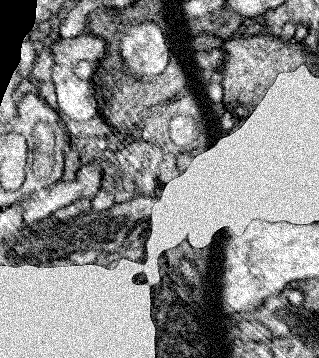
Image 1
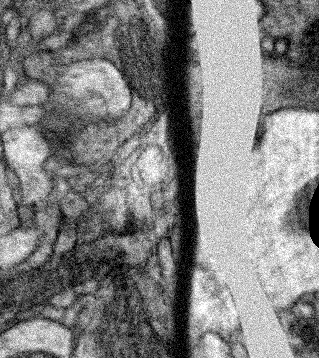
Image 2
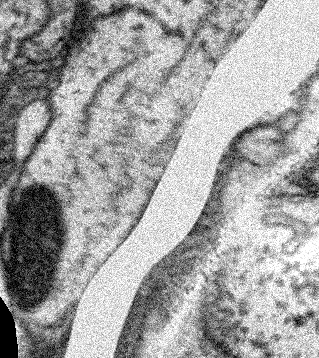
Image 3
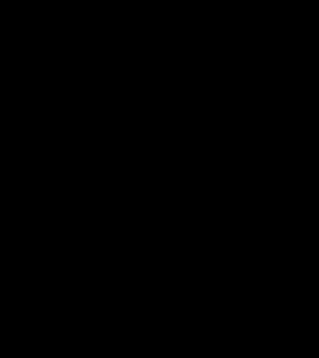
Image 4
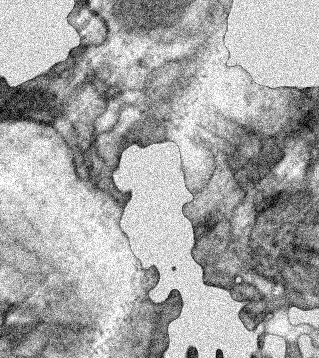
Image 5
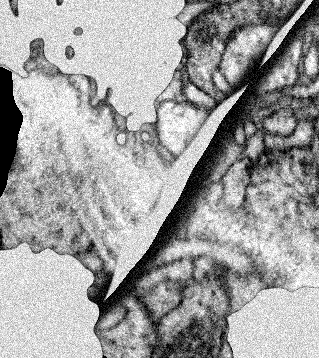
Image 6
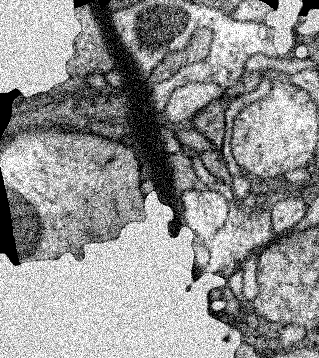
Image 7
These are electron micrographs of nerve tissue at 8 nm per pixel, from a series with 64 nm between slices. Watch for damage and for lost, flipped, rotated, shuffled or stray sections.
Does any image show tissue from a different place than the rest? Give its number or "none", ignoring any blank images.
3

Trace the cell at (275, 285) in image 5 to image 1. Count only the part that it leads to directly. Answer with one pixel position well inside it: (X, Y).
(81, 259)

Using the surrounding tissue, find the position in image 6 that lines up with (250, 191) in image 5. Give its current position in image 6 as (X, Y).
(246, 148)

